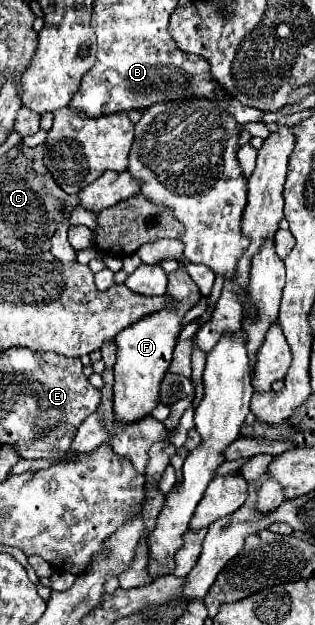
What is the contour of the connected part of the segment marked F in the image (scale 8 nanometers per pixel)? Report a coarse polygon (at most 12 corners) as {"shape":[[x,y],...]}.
{"shape":[[183,264],[173,304],[127,326],[115,362],[115,416],[135,422],[159,384],[201,292]]}

